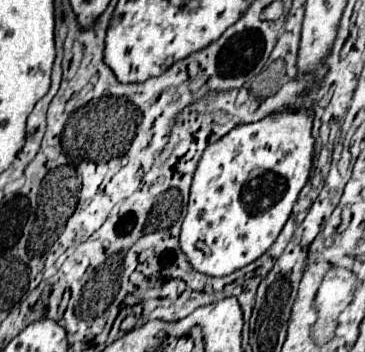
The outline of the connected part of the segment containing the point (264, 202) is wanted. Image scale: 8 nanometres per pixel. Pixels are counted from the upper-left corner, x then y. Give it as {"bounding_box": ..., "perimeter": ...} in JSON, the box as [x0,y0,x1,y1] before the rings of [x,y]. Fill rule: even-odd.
{"bounding_box":[180,109,314,277],"perimeter":[[[286,109],[258,123],[232,129],[226,137],[212,143],[204,151],[200,165],[194,173],[188,213],[184,217],[180,233],[180,247],[196,271],[212,277],[234,273],[236,269],[242,269],[244,265],[264,255],[266,249],[276,241],[312,169],[314,137],[310,129],[312,129],[312,111]]]}

